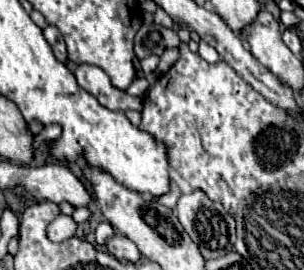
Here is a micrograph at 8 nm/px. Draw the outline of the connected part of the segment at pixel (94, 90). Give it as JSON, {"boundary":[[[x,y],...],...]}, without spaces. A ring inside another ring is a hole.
{"boundary":[[[81,65],[79,69],[75,69],[75,77],[77,77],[77,83],[107,109],[113,109],[113,111],[127,111],[127,109],[141,111],[143,109],[143,103],[139,97],[133,97],[127,91],[117,89],[111,83],[109,75],[97,65]]]}

